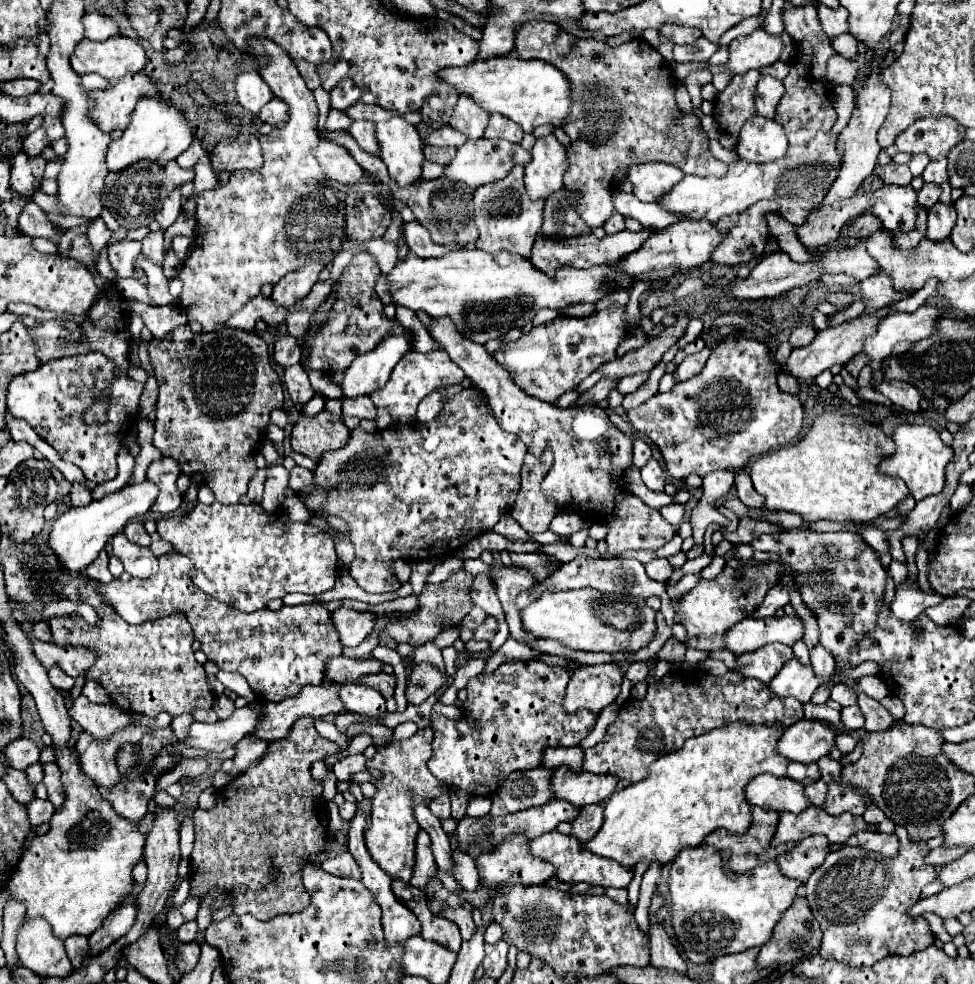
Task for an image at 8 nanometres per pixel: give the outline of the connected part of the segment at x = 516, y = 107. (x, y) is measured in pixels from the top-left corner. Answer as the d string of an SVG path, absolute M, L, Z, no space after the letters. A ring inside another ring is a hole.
M513 56L489 58L483 62L473 62L465 68L445 68L441 78L455 84L459 92L475 98L479 106L487 112L499 112L513 122L517 122L525 132L533 132L541 124L563 126L573 104L569 78L545 60L521 60Z

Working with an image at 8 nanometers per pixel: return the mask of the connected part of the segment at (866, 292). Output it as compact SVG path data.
M881 272L865 278L861 282L861 298L865 300L865 310L863 314L871 314L879 308L883 308L885 304L889 302L895 302L895 300L901 300L901 298L907 298L909 294L903 294L903 292L895 292L891 288L891 280L887 280L887 276L883 276Z

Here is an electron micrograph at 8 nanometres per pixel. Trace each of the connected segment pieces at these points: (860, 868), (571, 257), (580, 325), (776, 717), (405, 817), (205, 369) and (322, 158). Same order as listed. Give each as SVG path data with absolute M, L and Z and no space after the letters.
M913 842L911 848L899 848L899 854L895 858L875 856L871 852L863 852L863 848L851 846L843 846L841 850L829 852L825 862L811 874L811 878L805 884L809 908L823 930L823 944L819 948L819 956L839 960L853 968L869 968L889 954L907 956L931 946L933 932L929 930L929 922L925 918L907 916L907 912L919 900L923 886L935 880L935 868L923 864L923 858L927 854L929 848L925 846L925 842Z
M643 228L641 232L629 232L629 230L623 230L619 234L613 234L613 236L605 236L603 240L597 240L593 234L587 234L587 236L577 236L577 238L571 238L571 240L563 240L563 242L553 242L553 240L547 240L547 238L537 238L535 246L533 246L533 252L531 252L531 262L533 266L537 266L541 272L545 272L547 276L555 276L555 272L559 268L565 268L565 266L571 266L571 268L591 268L591 266L609 266L609 264L615 264L621 256L629 254L629 252L635 252L651 234L651 228Z
M609 306L605 310L593 312L589 318L567 318L559 316L547 324L541 324L533 328L529 334L521 336L515 342L505 344L503 350L495 354L495 360L507 368L513 376L513 380L533 398L555 402L561 394L567 390L573 390L581 380L585 380L593 370L599 368L599 364L615 360L615 348L627 338L627 322L625 322L625 306Z
M697 668L673 670L665 674L659 682L653 680L649 674L647 696L643 700L631 698L621 706L619 716L607 728L605 738L593 748L585 750L581 772L611 774L619 778L621 786L629 786L641 782L647 776L647 768L653 760L681 748L687 738L705 734L735 720L765 726L779 724L783 728L789 728L803 718L803 704L799 704L797 700L787 698L779 704L779 698L771 696L767 684L753 678L737 678L739 676L735 676L735 672L713 676Z
M427 726L413 734L407 740L391 742L385 748L377 750L371 760L367 760L367 768L381 768L385 776L381 780L371 778L371 774L357 772L351 776L351 782L373 782L377 786L377 792L373 796L373 808L371 808L371 824L365 832L365 844L371 852L373 860L389 874L389 876L401 876L403 882L409 882L413 876L415 866L415 840L417 832L421 830L417 818L415 818L415 806L413 798L417 800L435 800L441 794L447 794L449 788L441 780L437 780L429 768L425 766L429 760L429 744L433 740L433 728Z
M181 324L163 340L153 338L149 342L147 354L159 382L157 420L153 434L155 448L159 448L163 456L175 458L183 474L205 472L205 482L213 490L215 500L223 504L239 502L239 498L247 494L247 484L257 472L257 450L253 448L257 448L265 440L269 412L283 406L281 380L271 368L265 340L251 332L229 326L209 334L195 334L189 324Z
M321 140L319 148L315 148L315 156L317 156L323 172L335 182L355 184L363 178L363 168L359 168L359 164L355 164L353 156L335 142Z

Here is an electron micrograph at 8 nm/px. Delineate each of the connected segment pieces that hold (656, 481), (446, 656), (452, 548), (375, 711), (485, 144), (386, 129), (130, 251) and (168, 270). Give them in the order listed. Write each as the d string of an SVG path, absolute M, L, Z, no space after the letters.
M651 458L643 468L641 468L641 478L645 482L645 486L649 490L663 490L665 484L667 484L667 478L665 478L665 470L661 468L661 464Z
M450 646L444 648L441 652L445 663L447 676L450 678L454 678L456 674L455 660L457 658L457 651L453 646Z
M473 386L449 396L441 416L433 422L399 424L377 432L365 432L361 426L353 428L343 448L323 452L313 472L315 488L305 488L297 496L311 514L337 516L347 522L349 532L345 536L355 546L355 560L349 566L349 574L365 592L395 592L401 584L389 572L391 562L409 556L421 560L427 558L427 550L429 558L441 556L443 538L445 552L453 554L475 536L491 530L499 516L511 510L521 484L525 454L527 446L499 426L491 406L479 396L479 388Z
M343 684L339 690L339 698L349 712L367 714L367 716L381 716L385 712L385 700L373 688L363 684Z
M485 138L467 140L457 150L457 156L451 160L451 164L445 166L443 178L451 182L465 182L467 186L475 188L499 180L501 176L507 176L509 168L513 168L515 164L527 164L527 160L529 160L529 152L523 150L519 144L511 144L507 140L485 140Z
M393 116L375 124L375 138L379 142L379 158L397 184L407 186L421 178L421 138L413 124L403 116Z
M121 240L109 248L109 260L117 276L135 276L133 260L141 254L141 242Z
M170 244L168 253L163 261L163 271L165 274L165 277L170 281L174 279L177 276L177 268L181 266L181 260L179 260L172 248L172 244Z

